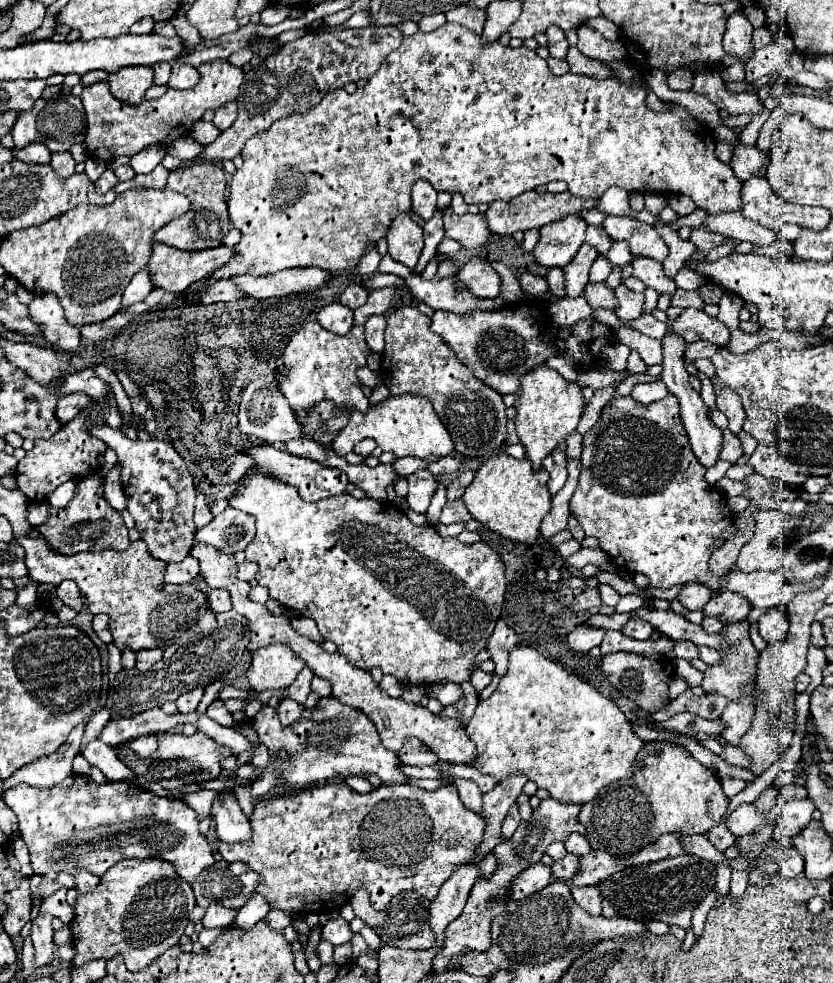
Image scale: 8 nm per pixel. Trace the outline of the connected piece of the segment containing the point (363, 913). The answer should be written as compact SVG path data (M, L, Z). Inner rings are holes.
M361 890L357 892L353 898L351 898L351 906L353 906L353 912L357 918L361 918L367 926L371 926L379 938L389 944L389 946L395 946L395 948L413 948L413 950L427 950L427 948L433 948L437 938L435 938L435 932L429 924L429 906L431 902L425 900L423 896L417 896L415 890L407 890L407 892L401 892L397 894L389 906L385 910L375 910L375 908L369 908L369 900L367 900L367 892Z

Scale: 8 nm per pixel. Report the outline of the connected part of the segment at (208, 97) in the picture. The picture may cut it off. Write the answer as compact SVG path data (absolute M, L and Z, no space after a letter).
M215 60L201 66L201 82L191 90L167 90L157 100L143 100L137 106L123 104L113 98L107 82L95 82L83 88L81 102L87 114L87 152L99 160L113 160L109 156L135 156L145 146L161 144L169 146L173 140L189 134L195 120L203 116L205 110L221 108L229 102L235 102L239 96L239 86L243 82L243 70L227 64L225 60Z

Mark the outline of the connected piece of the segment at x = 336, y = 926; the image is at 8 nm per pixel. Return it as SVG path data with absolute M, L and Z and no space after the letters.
M343 918L329 920L329 922L327 922L327 926L323 926L323 928L321 928L321 940L331 942L333 946L339 946L339 944L349 942L349 940L351 940L349 924L347 924Z

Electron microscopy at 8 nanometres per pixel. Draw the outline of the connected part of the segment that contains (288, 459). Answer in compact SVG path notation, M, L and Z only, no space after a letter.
M257 446L257 448L251 448L249 454L253 456L255 464L253 468L269 474L269 476L277 476L279 480L285 480L293 486L299 488L301 492L301 498L305 502L317 502L321 498L329 498L329 496L337 496L337 494L343 494L347 490L347 474L339 468L329 468L329 466L323 466L319 462L313 462L309 458L301 458L301 456L293 456L289 452L283 452L283 450L277 450L273 446Z

